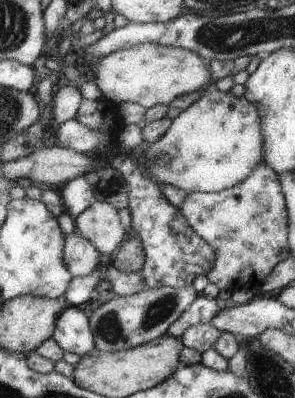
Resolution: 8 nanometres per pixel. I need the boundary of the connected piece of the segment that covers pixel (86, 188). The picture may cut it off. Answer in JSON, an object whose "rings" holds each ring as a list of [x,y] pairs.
{"rings":[[[78,176],[60,187],[60,197],[66,213],[73,219],[95,202],[94,188],[86,176]]]}

